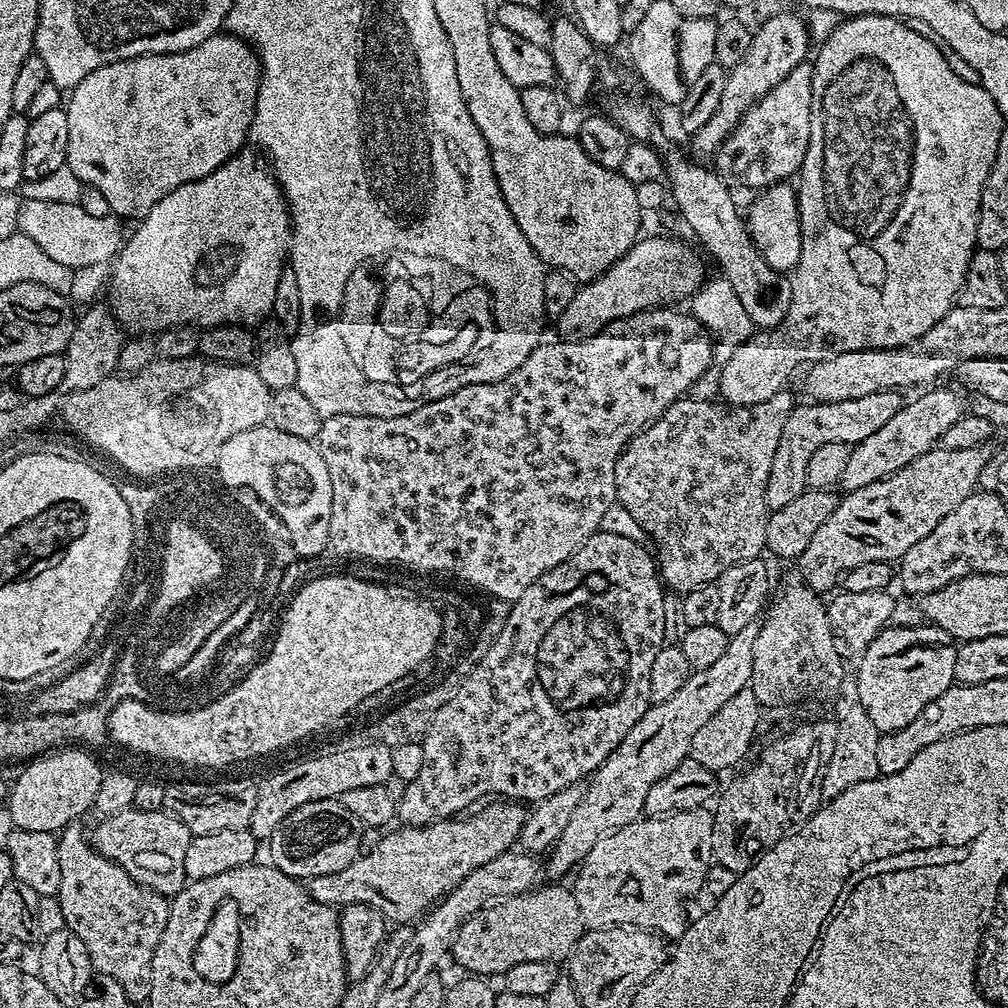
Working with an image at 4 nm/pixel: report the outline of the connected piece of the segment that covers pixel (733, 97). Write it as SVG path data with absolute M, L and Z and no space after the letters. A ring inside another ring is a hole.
M778 11L772 16L763 17L759 21L761 24L755 25L750 50L746 50L738 66L727 69L722 86L722 98L718 101L714 116L700 130L691 133L693 157L711 157L721 141L736 128L737 122L744 116L749 106L756 104L774 86L778 86L778 82L782 82L782 78L786 78L790 70L794 70L809 59L808 28L795 16L797 13L792 12Z

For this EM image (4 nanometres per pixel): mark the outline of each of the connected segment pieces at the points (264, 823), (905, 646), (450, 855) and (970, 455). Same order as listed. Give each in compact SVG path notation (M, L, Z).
M363 743L296 760L293 764L270 773L264 781L259 781L256 789L258 802L254 802L254 814L247 827L257 842L268 841L282 818L286 818L286 814L294 814L294 810L298 810L298 806L306 806L306 802L343 798L346 790L354 790L358 786L378 786L384 784L386 778L393 776L392 749L385 744Z
M935 626L923 627L883 628L859 657L855 699L862 710L870 714L870 722L874 722L882 734L902 730L902 726L911 722L929 702L934 702L938 694L952 687L956 679L954 658L957 645L952 636Z
M503 798L488 803L493 804L477 807L471 814L423 826L397 827L397 832L381 835L378 846L357 856L346 870L312 877L306 884L308 893L318 902L333 906L365 904L382 913L388 922L415 921L456 888L470 870L486 866L490 858L498 858L519 841L525 805Z
M991 443L970 446L970 450L946 450L937 446L902 466L902 470L841 495L834 514L818 526L806 550L802 550L798 558L799 575L806 578L807 586L815 593L824 594L827 588L835 589L844 573L854 570L854 566L862 566L862 562L899 561L958 502L977 491L980 471L990 462L993 451Z

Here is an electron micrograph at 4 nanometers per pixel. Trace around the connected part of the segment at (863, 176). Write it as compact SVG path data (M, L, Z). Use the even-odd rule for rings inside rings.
M854 16L841 19L839 23L840 25L825 38L824 45L817 52L815 49L816 64L811 65L810 138L806 158L798 173L800 184L795 185L800 215L800 253L796 267L790 273L792 289L788 313L784 315L783 322L777 328L757 331L733 349L723 361L720 392L725 396L723 399L732 406L757 404L774 398L774 394L785 391L787 384L784 383L787 382L788 375L791 374L792 368L798 367L799 364L808 366L817 360L833 359L835 355L846 351L896 348L914 342L919 336L926 334L926 330L937 324L957 303L960 287L966 278L966 266L972 253L978 248L976 215L980 212L982 190L994 164L1000 135L1006 130L1006 121L1000 117L994 100L979 83L971 79L963 80L948 65L949 57L923 31L909 26L903 19L894 16Z

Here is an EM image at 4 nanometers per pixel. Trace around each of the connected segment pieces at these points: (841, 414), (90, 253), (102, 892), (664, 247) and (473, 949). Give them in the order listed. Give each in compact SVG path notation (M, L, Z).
M882 391L867 394L864 398L853 401L830 402L817 404L804 402L804 405L793 407L786 426L782 426L782 438L778 438L778 450L774 450L774 462L770 466L770 478L766 482L764 501L769 510L775 510L794 502L798 494L806 490L806 465L810 463L810 454L826 442L842 442L849 446L870 438L880 427L886 426L894 414L898 414L902 397L899 391Z
M27 200L20 206L19 231L26 238L30 238L47 256L54 262L60 262L62 266L73 270L82 266L94 266L95 264L107 265L115 257L122 247L122 235L120 236L121 217L109 214L106 218L93 218L82 210L79 203L67 204L64 200Z
M79 823L59 833L58 866L62 866L59 902L66 927L82 940L93 969L101 977L109 976L122 986L133 1005L143 1005L150 994L150 974L154 950L166 930L169 897L143 888L122 866L110 862L96 848Z
M648 236L637 239L631 250L622 254L618 262L614 262L597 280L589 280L577 287L574 298L570 298L570 306L562 310L562 314L555 317L554 324L561 340L584 340L595 332L601 332L605 324L613 320L621 320L624 316L632 316L636 312L642 312L657 306L676 306L679 300L687 301L700 288L706 280L704 268L700 260L684 244L676 240L667 240L664 236Z
M560 882L548 883L552 884L541 883L517 896L488 904L484 908L479 908L470 918L466 918L452 939L451 959L456 959L457 966L465 968L465 973L481 978L503 977L504 973L510 970L510 966L518 966L518 962L567 961L576 943L583 938L586 925L582 918L582 910L578 910L575 891L571 887L563 888L560 885L563 883Z

